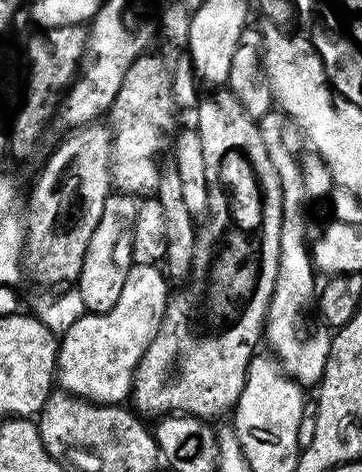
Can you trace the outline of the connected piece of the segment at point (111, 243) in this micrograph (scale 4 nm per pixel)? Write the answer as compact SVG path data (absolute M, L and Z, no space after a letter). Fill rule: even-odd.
M110 195L102 207L98 227L90 235L90 247L86 247L86 259L82 263L78 292L89 313L105 313L118 303L126 275L132 269L132 220L136 214L137 202L128 195Z

